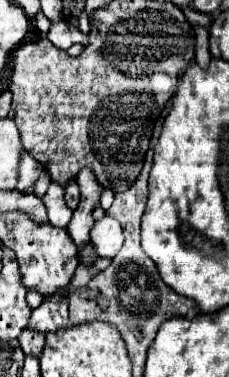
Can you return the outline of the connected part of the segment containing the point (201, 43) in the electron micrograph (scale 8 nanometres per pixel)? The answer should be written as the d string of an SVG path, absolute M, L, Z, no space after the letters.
M196 27L196 63L206 69L210 63L210 51L208 51L208 31L204 27Z

